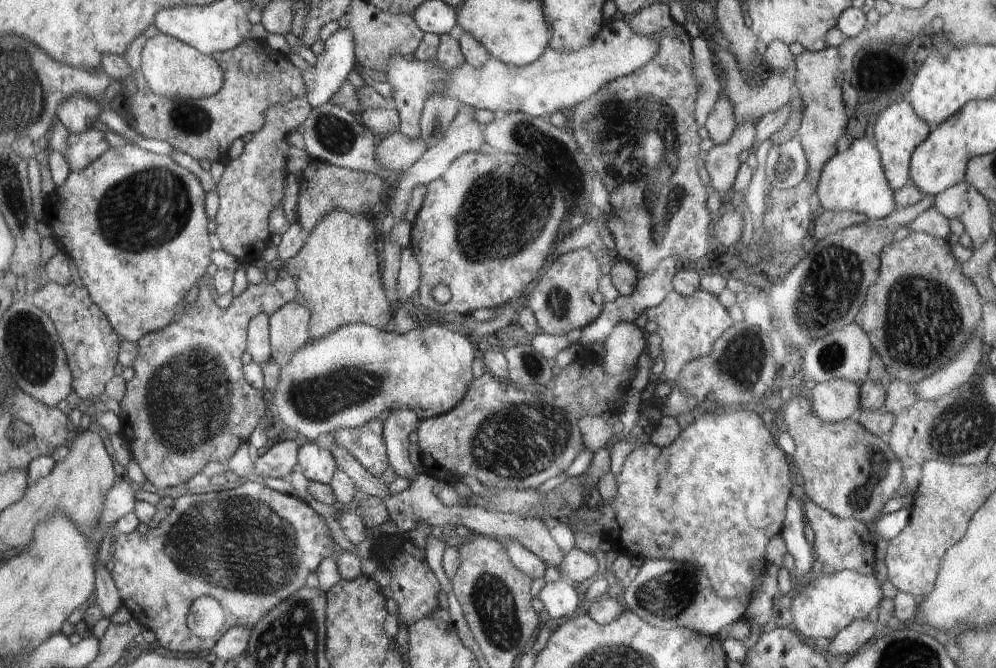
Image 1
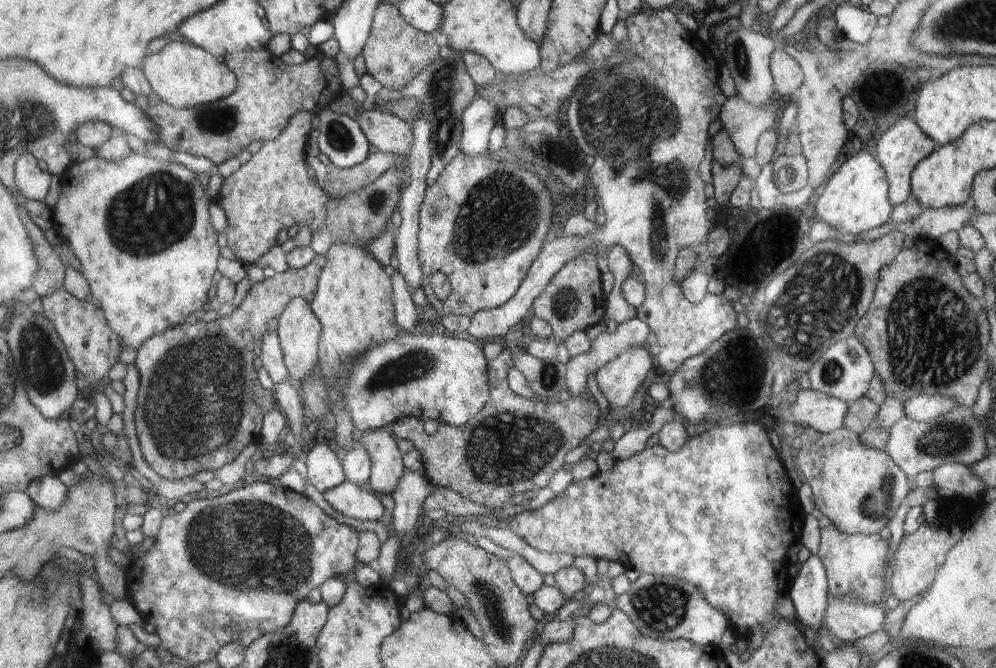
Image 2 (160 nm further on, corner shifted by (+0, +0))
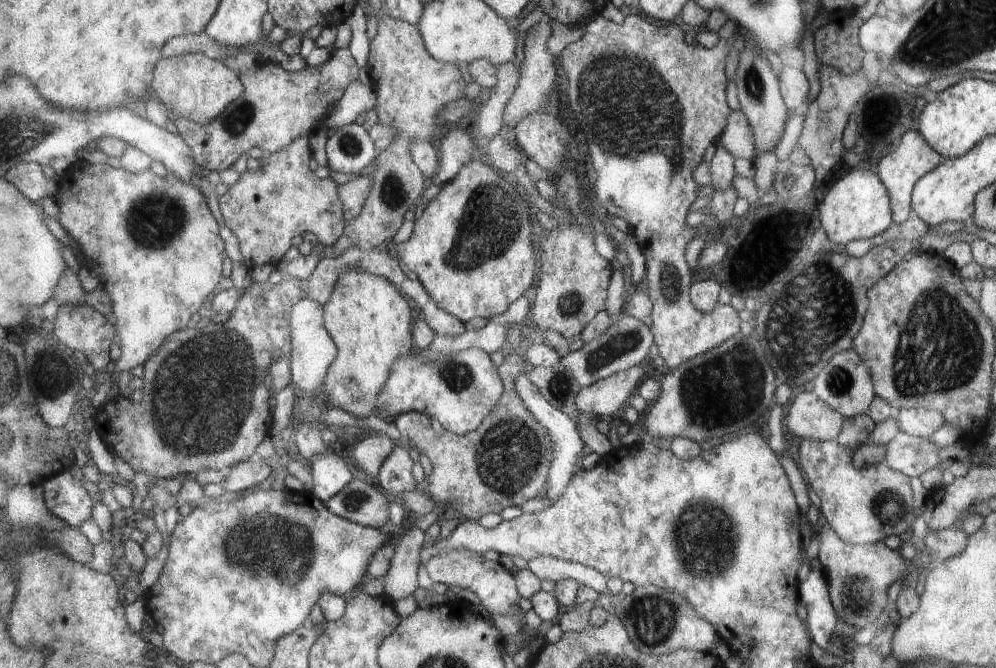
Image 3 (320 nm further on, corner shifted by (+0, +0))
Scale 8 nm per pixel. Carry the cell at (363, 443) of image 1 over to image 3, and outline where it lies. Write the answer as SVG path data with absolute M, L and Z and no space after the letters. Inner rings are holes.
M400 444L392 448L392 452L386 456L382 467L378 472L379 488L392 499L405 495L408 490L414 489L412 478L412 460L406 450L402 450Z

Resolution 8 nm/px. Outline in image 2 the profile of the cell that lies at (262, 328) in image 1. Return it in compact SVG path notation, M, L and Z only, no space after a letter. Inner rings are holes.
M269 330L261 339L259 358L260 366L266 369L274 383L284 382L290 378L276 331Z

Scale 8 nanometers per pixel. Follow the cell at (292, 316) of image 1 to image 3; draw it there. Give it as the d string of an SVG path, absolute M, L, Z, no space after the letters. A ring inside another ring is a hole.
M302 299L293 306L290 315L291 354L288 356L291 367L292 383L296 384L304 395L323 389L325 377L337 359L337 345L325 327L325 306L318 301Z

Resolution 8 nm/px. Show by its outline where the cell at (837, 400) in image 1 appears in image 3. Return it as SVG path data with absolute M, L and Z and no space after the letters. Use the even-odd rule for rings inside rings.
M814 391L799 392L782 418L782 427L791 436L815 441L836 441L844 428L843 416Z

